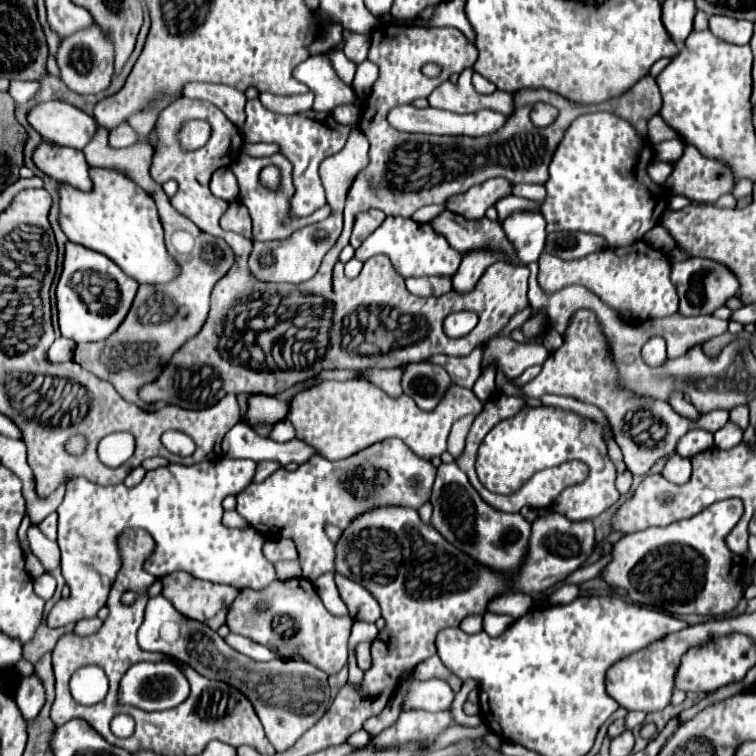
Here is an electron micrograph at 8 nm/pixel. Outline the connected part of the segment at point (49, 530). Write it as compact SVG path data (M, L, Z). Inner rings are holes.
M57 512L52 513L52 515L48 515L42 523L40 523L40 531L48 537L48 539L57 539L57 520L58 514Z

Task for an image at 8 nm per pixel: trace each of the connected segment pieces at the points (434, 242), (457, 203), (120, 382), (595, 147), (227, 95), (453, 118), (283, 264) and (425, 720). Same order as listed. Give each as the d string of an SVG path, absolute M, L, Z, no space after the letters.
M386 217L386 221L356 249L354 257L366 261L380 253L392 259L394 269L402 273L402 277L430 277L430 275L452 277L462 259L462 255L454 251L442 235L436 235L436 231L432 231L428 223L420 225L404 217Z
M488 179L476 187L470 187L464 195L452 195L444 207L456 215L462 215L464 219L476 221L482 219L486 209L492 207L498 199L512 195L512 183L508 179Z
M176 225L176 231L188 231L194 239L196 245L190 253L176 253L170 245L170 231L168 235L164 235L166 241L166 249L168 253L174 257L174 261L180 265L180 275L176 277L176 287L138 287L138 293L132 301L132 307L128 311L128 315L124 317L124 321L120 323L120 327L104 341L96 341L96 343L80 343L74 349L74 361L84 367L86 371L94 373L96 377L112 383L116 387L116 391L120 393L122 399L134 403L134 399L138 397L138 387L142 387L148 381L154 381L162 367L168 363L168 359L172 357L172 353L188 339L192 339L192 335L198 335L200 325L204 325L204 319L208 315L208 307L210 307L210 291L214 287L214 283L228 271L230 263L232 263L232 251L226 245L224 239L212 237L212 235L204 235L204 231L200 231L196 225Z
M612 113L580 115L566 129L546 183L548 197L542 215L548 231L584 231L606 239L610 247L626 247L640 241L646 231L658 225L668 195L664 187L652 183L646 169L652 161L652 147L628 121Z
M186 83L184 85L184 97L190 99L204 99L210 101L212 105L216 105L238 129L244 125L246 121L246 113L244 113L244 93L240 93L234 87L228 85L208 85L208 83Z
M398 105L388 113L388 123L406 133L434 133L434 135L468 135L468 137L480 137L488 135L492 131L498 131L506 121L506 115L500 115L496 111L478 111L470 115L456 115L450 111L426 107L426 109L416 109L412 105Z
M314 223L294 231L288 239L282 241L268 241L268 243L254 241L254 251L250 255L250 271L260 281L304 283L314 277L314 273L322 263L322 257L340 237L340 231L342 231L342 223Z
M404 711L392 727L386 727L378 737L374 737L374 745L378 749L386 749L412 739L436 739L452 723L454 719L450 711Z

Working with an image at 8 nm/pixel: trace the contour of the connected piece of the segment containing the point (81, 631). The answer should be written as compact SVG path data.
M84 619L74 627L76 635L90 635L94 631L98 631L98 619Z

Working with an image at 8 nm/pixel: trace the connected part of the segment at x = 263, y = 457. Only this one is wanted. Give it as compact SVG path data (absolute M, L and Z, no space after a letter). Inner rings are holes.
M236 423L222 440L222 452L230 459L238 459L238 457L248 457L252 461L278 461L280 465L288 465L290 461L294 463L306 463L310 457L314 457L318 451L312 449L310 445L302 443L302 441L288 441L288 443L278 443L268 438L259 436L252 427L248 427L246 423Z

